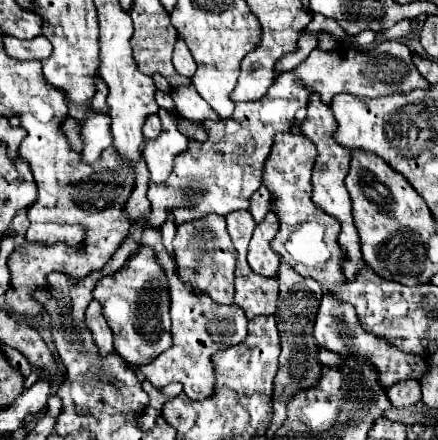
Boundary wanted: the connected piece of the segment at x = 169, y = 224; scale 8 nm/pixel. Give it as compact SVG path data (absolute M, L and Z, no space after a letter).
M167 212L167 220L161 226L161 234L163 234L163 244L167 246L167 250L173 250L171 240L175 238L175 220L173 220L173 214L171 212Z

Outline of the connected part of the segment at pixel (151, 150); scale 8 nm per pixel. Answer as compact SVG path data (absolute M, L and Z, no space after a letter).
M159 108L159 118L163 124L161 134L155 140L147 140L143 148L143 158L147 162L147 168L151 172L153 182L165 182L171 174L173 156L183 152L187 148L187 138L177 128L177 118L165 108Z

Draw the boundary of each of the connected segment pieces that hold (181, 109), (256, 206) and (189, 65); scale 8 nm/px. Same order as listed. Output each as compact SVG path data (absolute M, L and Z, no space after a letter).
M179 86L179 90L171 90L171 98L175 102L177 114L199 122L199 120L215 120L219 118L211 106L207 106L207 102L199 96L199 92L193 86Z
M261 182L259 190L253 192L253 196L251 196L249 212L253 214L253 218L255 218L257 222L261 222L263 216L267 214L267 210L269 210L269 206L271 206L271 202L269 202L269 190L267 190L267 186Z
M181 38L177 40L175 50L173 50L173 66L181 76L193 76L195 70L197 70L197 64L191 58L191 52L189 52L189 48L185 46L185 42Z

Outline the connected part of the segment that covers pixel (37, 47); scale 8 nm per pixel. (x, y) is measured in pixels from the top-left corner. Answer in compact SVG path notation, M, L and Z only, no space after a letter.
M5 36L3 48L13 60L19 60L19 62L43 60L51 54L51 42L47 42L47 38L43 38L43 36L37 36L31 40L19 40L13 36Z

